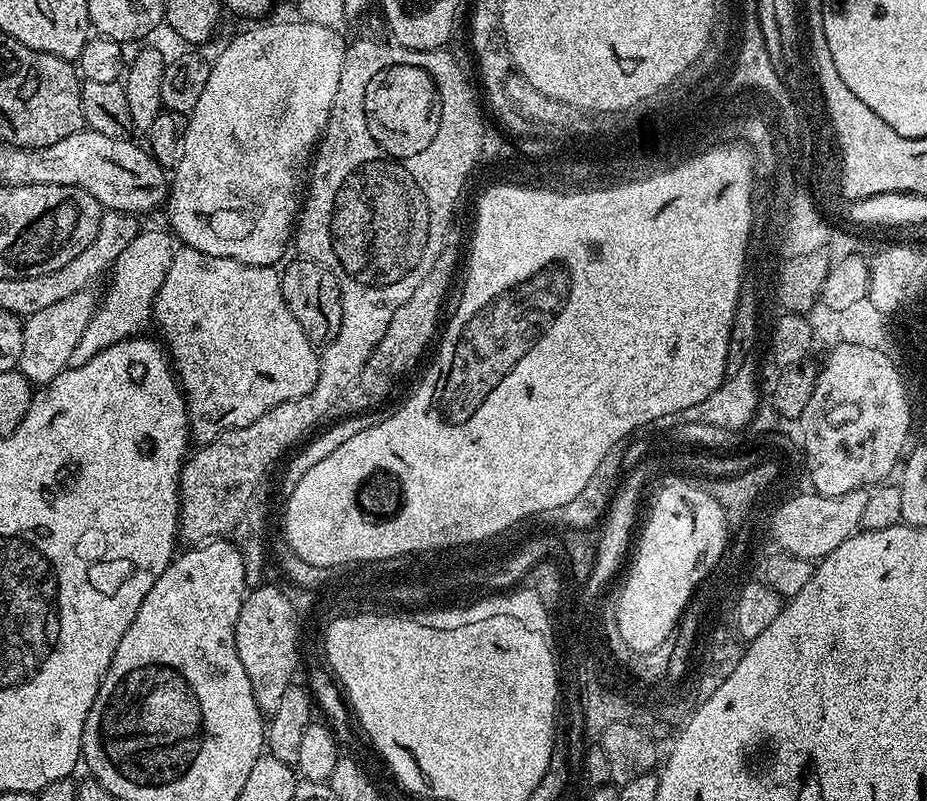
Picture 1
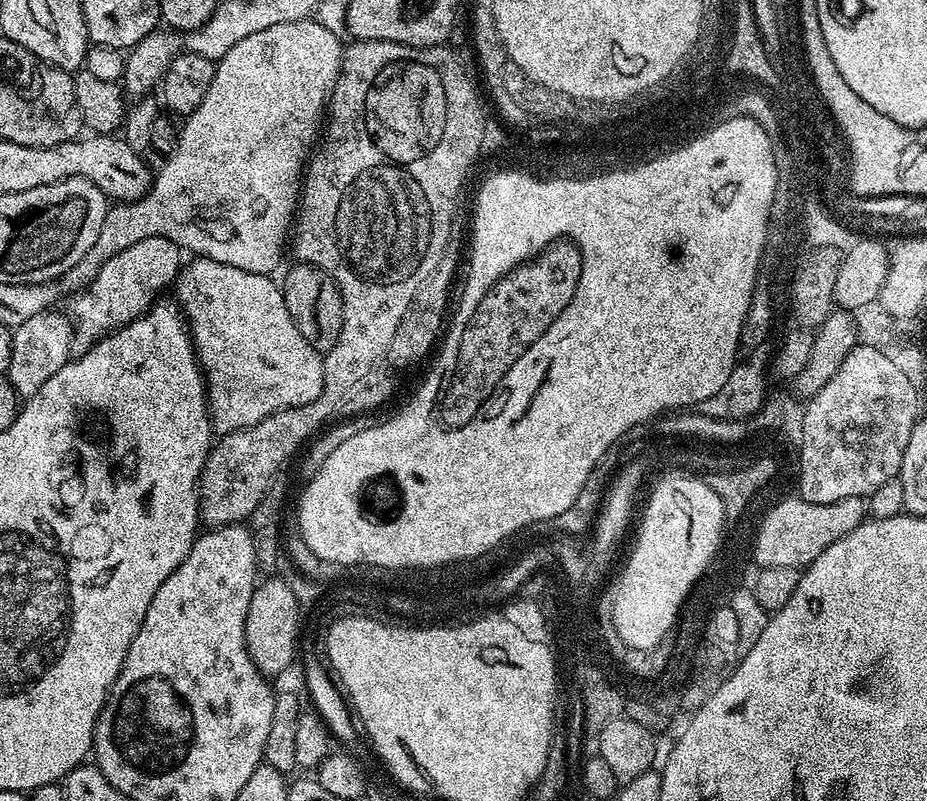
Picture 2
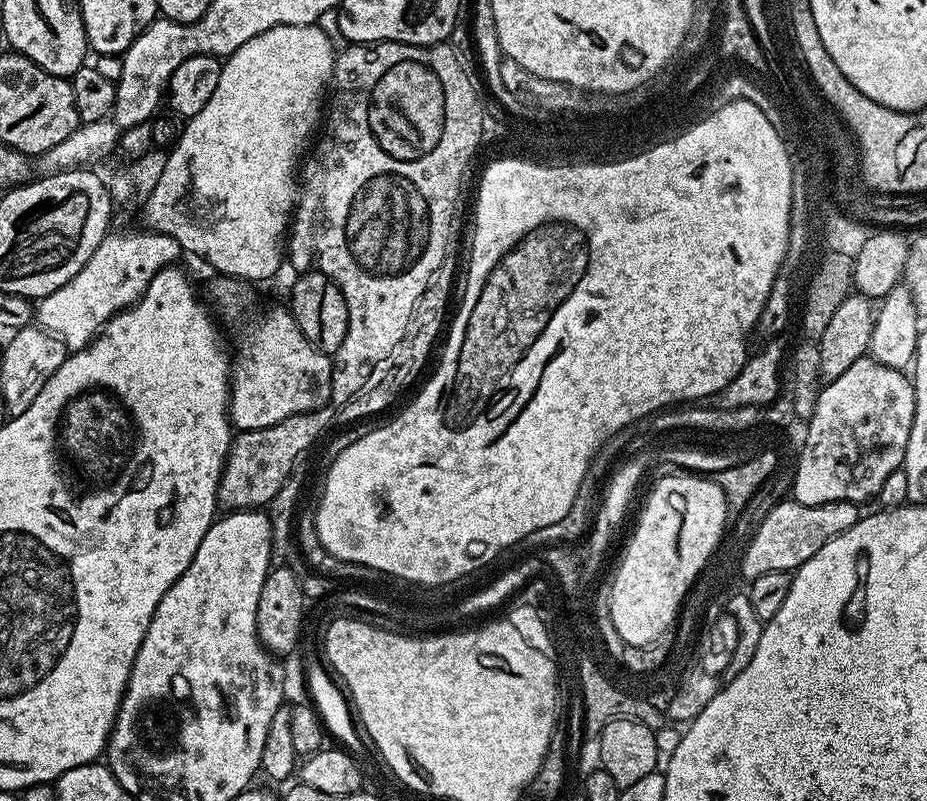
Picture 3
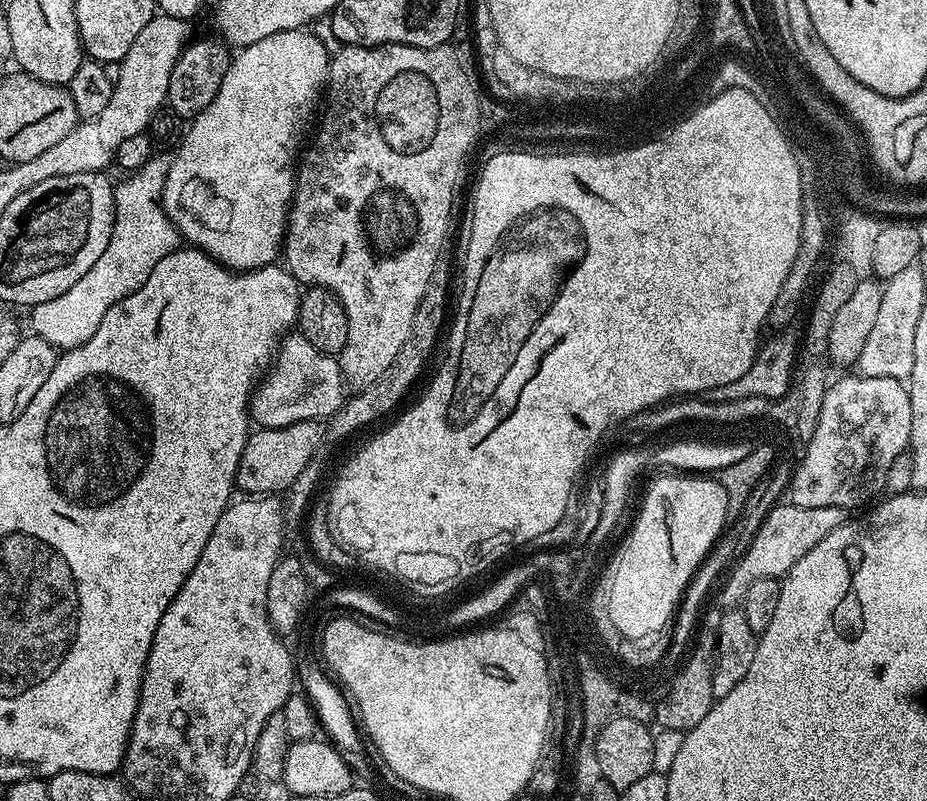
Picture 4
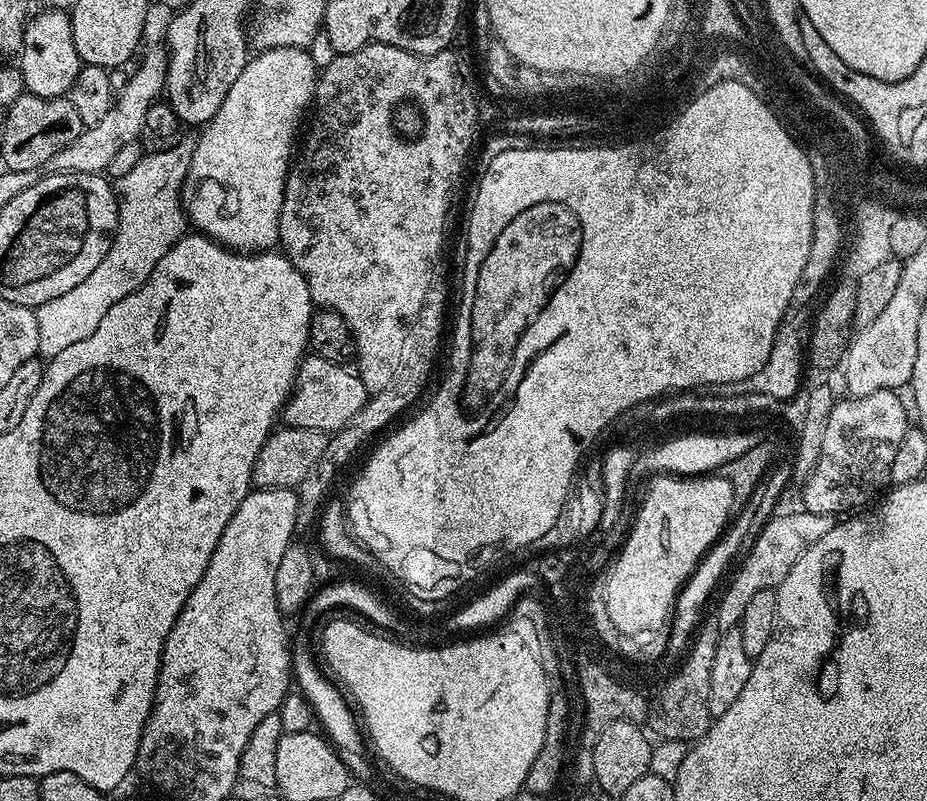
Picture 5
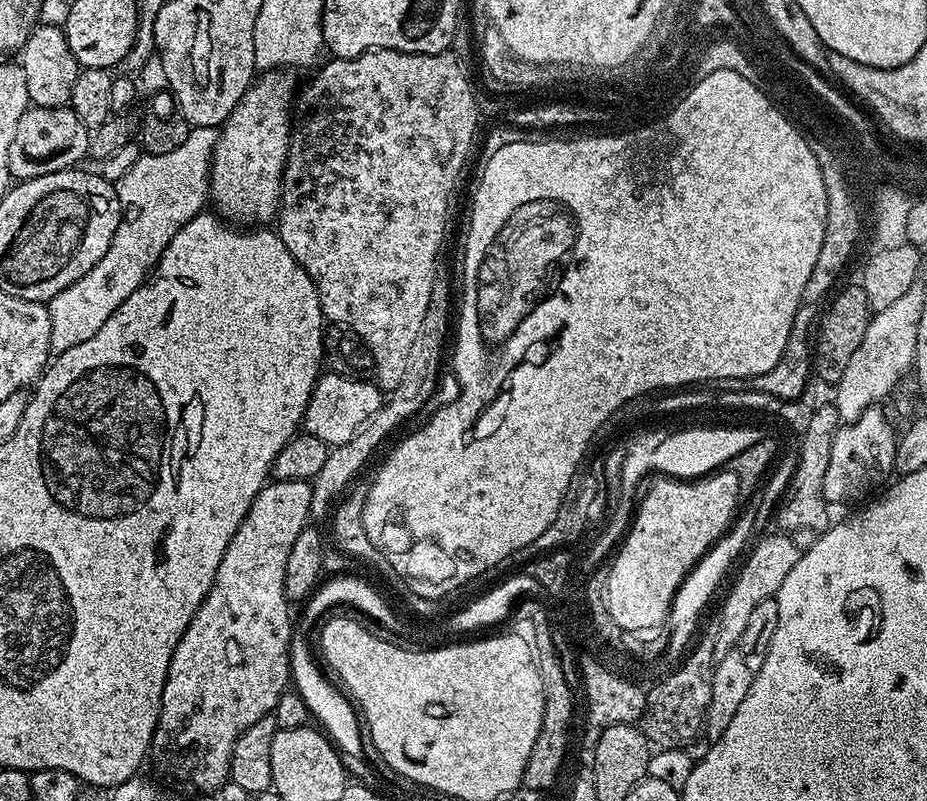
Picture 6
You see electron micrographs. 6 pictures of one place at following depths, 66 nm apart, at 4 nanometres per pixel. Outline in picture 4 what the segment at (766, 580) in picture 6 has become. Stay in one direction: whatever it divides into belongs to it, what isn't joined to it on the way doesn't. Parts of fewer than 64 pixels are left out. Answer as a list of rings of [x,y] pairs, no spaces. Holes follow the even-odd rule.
[[[780,502],[771,509],[771,512],[761,522],[760,527],[754,533],[749,546],[735,561],[734,567],[728,573],[728,581],[724,584],[724,596],[732,603],[732,606],[739,605],[743,601],[746,590],[758,582],[758,578],[783,578],[788,575],[798,562],[818,542],[826,538],[838,526],[846,522],[845,509],[838,506],[815,507],[814,509],[803,509],[802,506],[794,505],[791,502]]]

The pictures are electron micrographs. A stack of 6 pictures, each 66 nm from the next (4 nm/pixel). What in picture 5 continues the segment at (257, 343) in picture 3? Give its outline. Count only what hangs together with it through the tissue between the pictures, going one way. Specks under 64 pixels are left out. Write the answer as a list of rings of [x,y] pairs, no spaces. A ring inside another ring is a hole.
[[[315,354],[305,355],[300,364],[300,372],[296,376],[296,385],[292,387],[292,395],[282,409],[283,423],[289,428],[318,430],[325,434],[347,428],[351,419],[367,403],[370,388],[360,381],[355,371],[347,372],[344,366],[343,363],[327,360]]]

